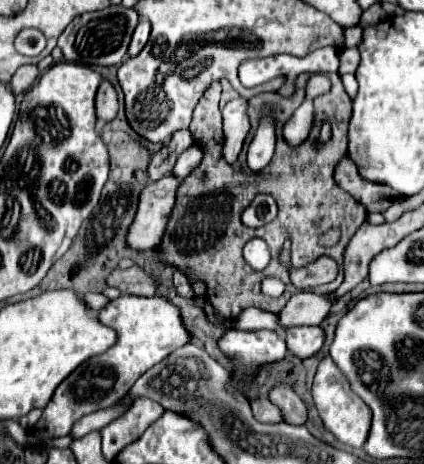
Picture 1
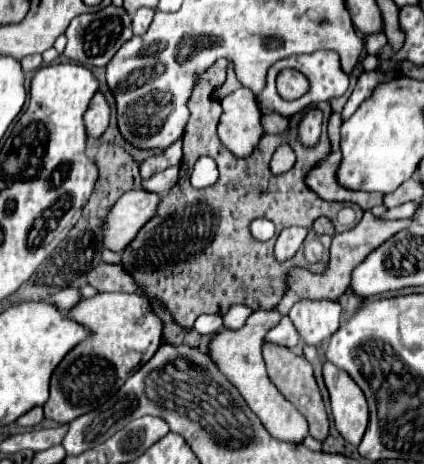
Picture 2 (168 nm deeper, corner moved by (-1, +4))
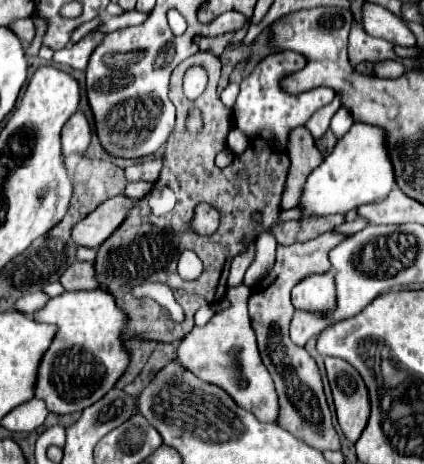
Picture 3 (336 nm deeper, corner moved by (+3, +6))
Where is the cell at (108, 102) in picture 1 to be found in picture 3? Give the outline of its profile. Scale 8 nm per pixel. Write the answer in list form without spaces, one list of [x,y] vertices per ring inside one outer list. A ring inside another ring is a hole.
[[[77,111],[71,121],[67,121],[67,125],[63,127],[63,155],[71,155],[71,153],[85,153],[91,141],[91,127],[85,119],[85,115],[81,111]]]

